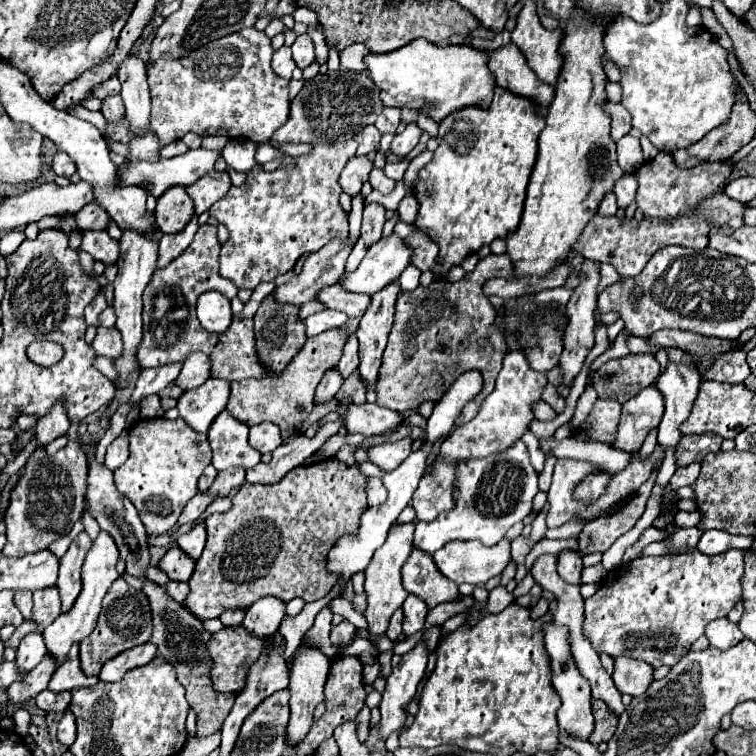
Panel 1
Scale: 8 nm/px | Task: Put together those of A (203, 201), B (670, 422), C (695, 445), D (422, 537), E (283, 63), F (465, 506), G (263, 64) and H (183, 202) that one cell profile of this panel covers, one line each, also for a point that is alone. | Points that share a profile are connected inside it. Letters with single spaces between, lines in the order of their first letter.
A
B
C
D F
E
G
H

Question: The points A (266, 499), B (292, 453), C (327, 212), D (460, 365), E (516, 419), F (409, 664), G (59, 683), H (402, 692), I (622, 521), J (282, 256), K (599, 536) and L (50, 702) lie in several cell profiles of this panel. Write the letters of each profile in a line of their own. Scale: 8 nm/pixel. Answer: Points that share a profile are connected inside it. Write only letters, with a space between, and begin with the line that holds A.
A
B
C J
D
E
F H
G
I K
L

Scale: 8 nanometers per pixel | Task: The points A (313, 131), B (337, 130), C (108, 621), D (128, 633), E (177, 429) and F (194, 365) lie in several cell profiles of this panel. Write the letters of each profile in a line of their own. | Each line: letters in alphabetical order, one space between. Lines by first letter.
A B
C D
E
F

